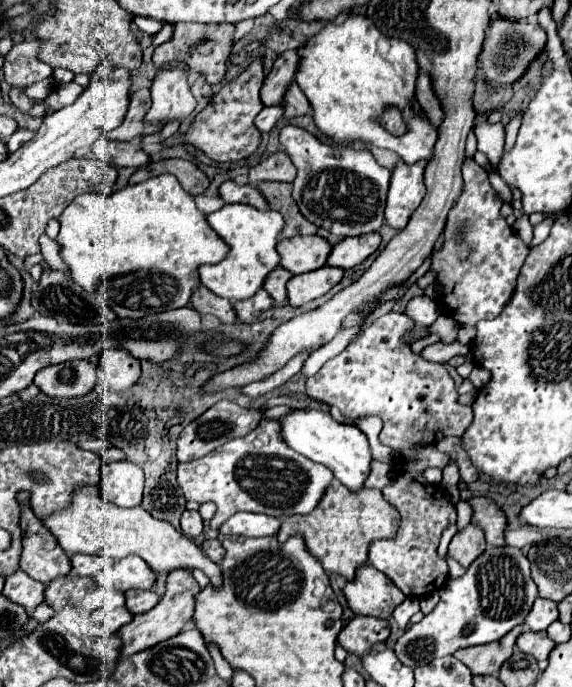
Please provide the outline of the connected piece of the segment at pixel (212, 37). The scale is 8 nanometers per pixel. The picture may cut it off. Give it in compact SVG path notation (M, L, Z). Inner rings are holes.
M178 22L174 26L174 36L170 42L162 44L154 52L154 64L166 66L170 62L186 64L190 72L206 74L208 84L220 84L226 76L226 64L232 50L232 32L234 24L194 24L194 22Z

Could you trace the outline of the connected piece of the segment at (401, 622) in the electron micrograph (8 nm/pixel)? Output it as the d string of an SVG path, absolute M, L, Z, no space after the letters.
M406 598L396 610L394 610L394 618L398 622L398 626L404 630L408 626L408 620L412 614L416 614L420 610L418 606L418 598Z

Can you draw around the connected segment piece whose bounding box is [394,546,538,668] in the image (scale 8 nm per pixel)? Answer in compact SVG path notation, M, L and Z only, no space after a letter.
M486 548L460 578L450 578L442 586L442 600L396 640L394 652L402 664L418 668L456 650L494 642L524 622L536 596L538 590L530 576L530 562L518 548Z

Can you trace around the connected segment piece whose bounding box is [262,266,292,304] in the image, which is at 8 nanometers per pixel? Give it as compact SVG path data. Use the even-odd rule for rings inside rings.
M278 266L278 270L270 272L270 278L266 278L266 282L262 284L262 288L274 298L274 302L280 304L280 302L286 300L286 282L288 282L290 276L292 274L288 270Z

